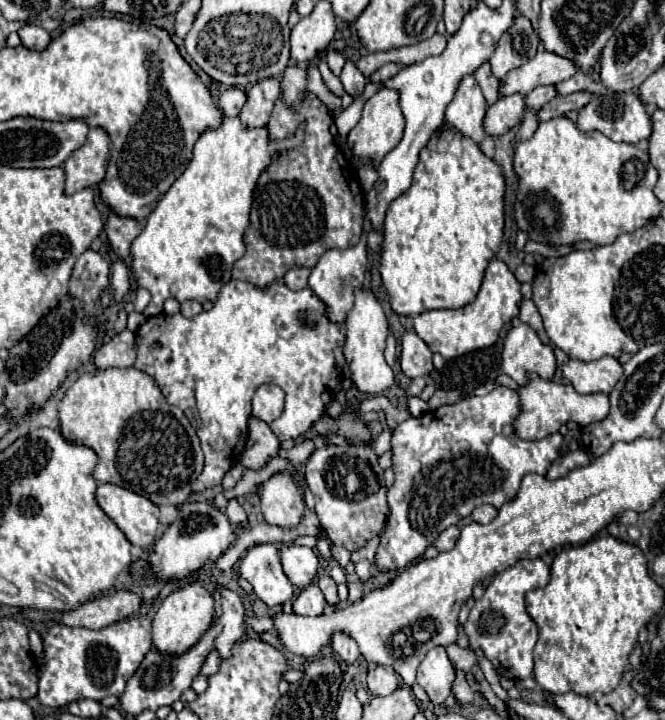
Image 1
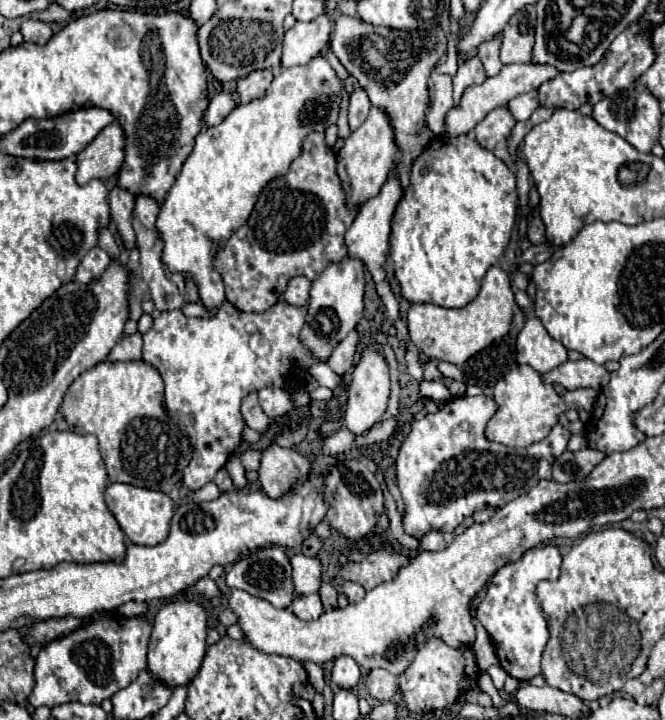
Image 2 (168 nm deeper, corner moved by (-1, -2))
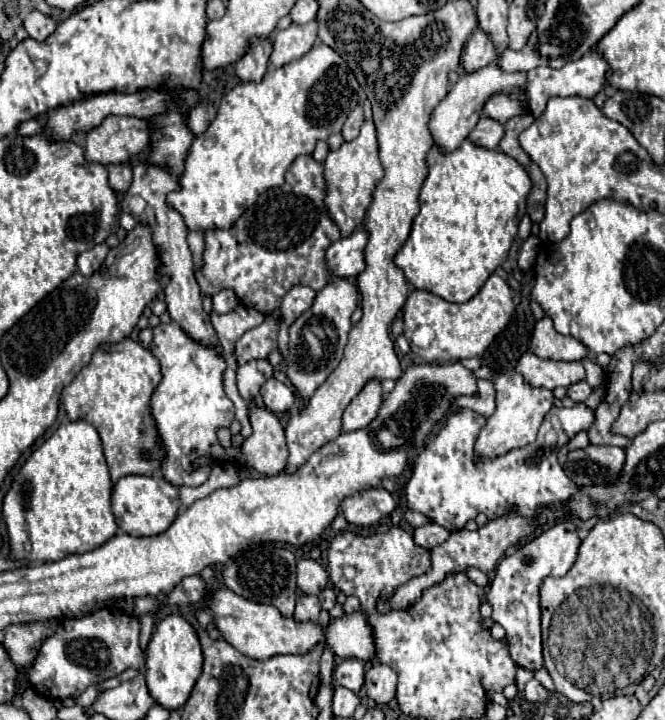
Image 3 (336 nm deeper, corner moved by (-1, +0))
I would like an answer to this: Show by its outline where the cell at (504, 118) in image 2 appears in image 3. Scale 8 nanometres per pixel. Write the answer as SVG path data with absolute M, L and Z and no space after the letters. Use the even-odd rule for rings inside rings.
M479 119L477 127L469 133L469 141L485 149L495 149L503 139L503 133L505 133L503 125L497 123L495 119Z

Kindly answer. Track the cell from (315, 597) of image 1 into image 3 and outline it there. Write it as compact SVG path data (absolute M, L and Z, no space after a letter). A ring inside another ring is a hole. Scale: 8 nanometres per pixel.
M301 595L297 599L293 619L297 619L297 621L317 621L319 611L321 611L321 605L319 605L319 599L315 595Z

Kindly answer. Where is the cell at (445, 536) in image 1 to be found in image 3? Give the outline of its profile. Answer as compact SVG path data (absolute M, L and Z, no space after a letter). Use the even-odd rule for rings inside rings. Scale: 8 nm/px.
M437 523L417 527L413 533L413 541L425 549L433 549L433 547L441 545L447 537L449 537L449 531Z

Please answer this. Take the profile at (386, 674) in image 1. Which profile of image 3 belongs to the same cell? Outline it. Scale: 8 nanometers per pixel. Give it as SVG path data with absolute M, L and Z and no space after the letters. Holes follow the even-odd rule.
M373 663L371 669L365 673L365 689L375 703L389 703L395 697L397 673L389 665Z

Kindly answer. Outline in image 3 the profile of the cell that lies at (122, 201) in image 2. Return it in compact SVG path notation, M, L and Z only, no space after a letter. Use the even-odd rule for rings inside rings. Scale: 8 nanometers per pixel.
M119 163L119 165L107 165L109 169L109 185L111 189L125 193L131 185L131 165L129 163Z

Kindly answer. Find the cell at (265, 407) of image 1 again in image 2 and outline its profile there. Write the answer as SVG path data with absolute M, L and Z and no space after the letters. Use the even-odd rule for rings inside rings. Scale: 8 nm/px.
M265 387L259 391L259 405L269 419L277 419L293 409L289 393L279 387Z

